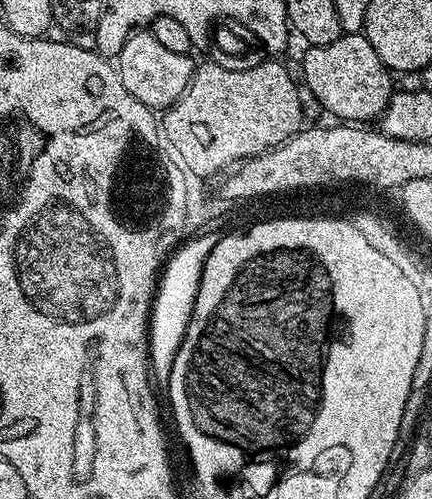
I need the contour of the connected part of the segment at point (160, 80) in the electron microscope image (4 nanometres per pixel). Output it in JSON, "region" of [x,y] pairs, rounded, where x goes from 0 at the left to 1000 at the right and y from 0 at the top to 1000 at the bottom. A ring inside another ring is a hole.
{"region":[[[313,64],[266,110],[266,138],[289,184],[308,194],[310,206],[347,212],[366,224],[403,212],[428,190],[438,162],[447,156],[451,124],[438,108],[417,108],[370,90],[347,64]]]}

